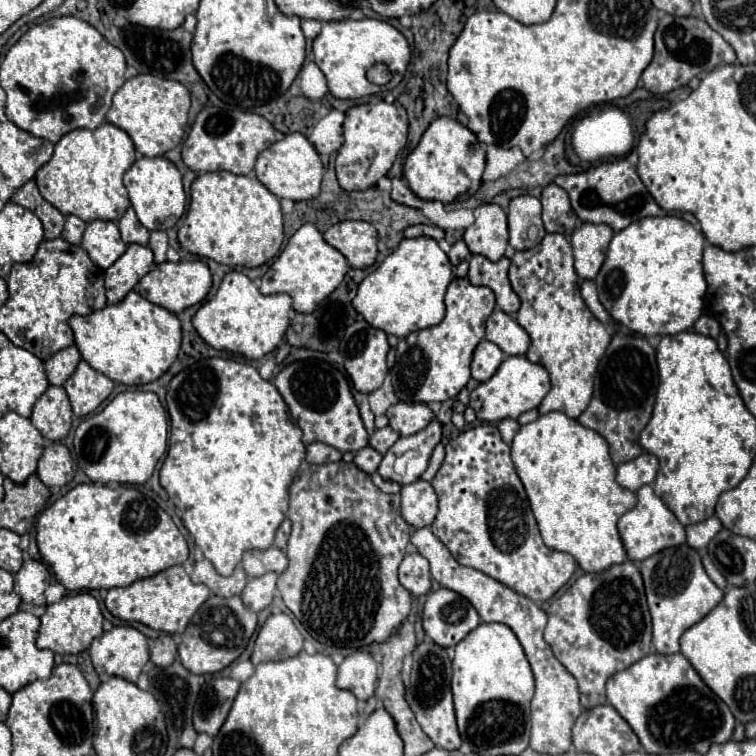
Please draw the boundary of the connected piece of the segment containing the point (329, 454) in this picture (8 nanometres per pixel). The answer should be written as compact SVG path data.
M313 442L307 446L307 462L321 464L321 462L337 462L341 460L341 452L333 446L327 446L323 442Z

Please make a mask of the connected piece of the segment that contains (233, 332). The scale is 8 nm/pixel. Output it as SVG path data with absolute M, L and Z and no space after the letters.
M233 270L223 278L217 294L195 312L193 326L209 346L243 354L249 360L259 360L279 346L290 324L290 311L289 294L263 296L243 272Z

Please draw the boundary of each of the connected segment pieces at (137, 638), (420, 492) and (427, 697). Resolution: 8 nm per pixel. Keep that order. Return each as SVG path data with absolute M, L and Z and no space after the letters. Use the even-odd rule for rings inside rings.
M115 626L91 642L89 654L99 674L105 672L109 676L121 676L129 682L137 682L150 658L149 642L131 626Z
M419 478L401 488L401 514L413 528L431 526L437 516L437 494L431 482Z
M431 640L417 644L417 648L413 650L413 668L409 676L409 688L405 690L405 700L411 706L423 732L435 742L435 746L445 750L455 750L461 746L461 738L455 724L455 710L449 682L451 682L451 660L445 648Z

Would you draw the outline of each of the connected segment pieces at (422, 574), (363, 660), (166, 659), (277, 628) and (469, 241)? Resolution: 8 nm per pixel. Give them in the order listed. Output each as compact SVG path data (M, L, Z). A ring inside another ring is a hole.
M419 552L407 554L399 566L399 582L413 594L421 596L431 590L431 572L429 562Z
M357 650L349 654L337 672L337 686L343 690L351 690L357 700L367 700L375 692L377 680L377 662L365 650Z
M165 634L165 636L159 636L151 642L151 662L157 664L157 666L169 666L171 662L175 662L177 658L177 644L175 640Z
M277 612L277 614L271 614L261 626L253 646L251 662L257 666L259 662L295 656L301 650L303 650L301 632L297 630L297 626L287 614Z
M481 204L473 210L475 222L465 230L463 240L473 254L497 262L509 244L507 214L497 204Z

